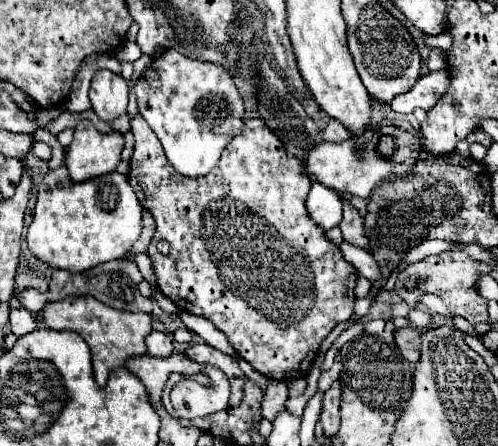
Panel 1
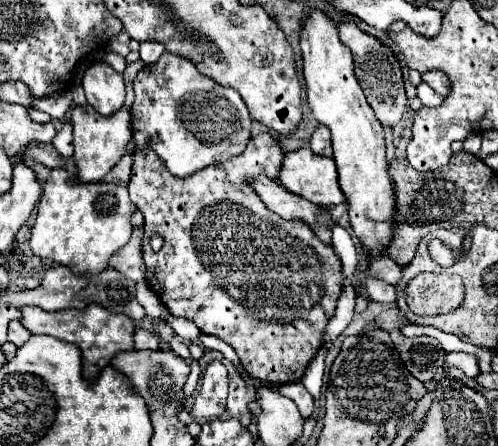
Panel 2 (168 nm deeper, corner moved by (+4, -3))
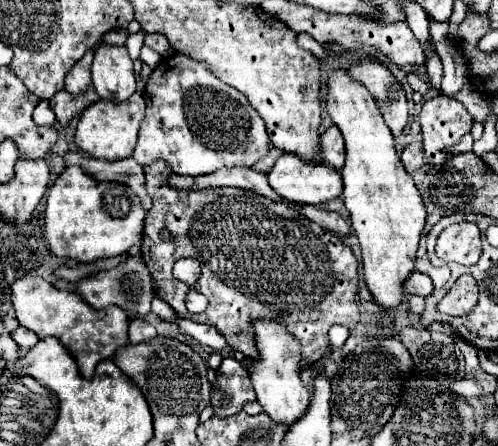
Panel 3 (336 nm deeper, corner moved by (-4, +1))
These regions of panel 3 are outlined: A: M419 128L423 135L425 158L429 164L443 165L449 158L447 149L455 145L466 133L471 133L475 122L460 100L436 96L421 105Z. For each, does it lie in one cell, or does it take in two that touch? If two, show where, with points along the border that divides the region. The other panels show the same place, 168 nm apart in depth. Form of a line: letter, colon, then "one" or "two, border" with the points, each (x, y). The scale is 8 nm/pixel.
A: one

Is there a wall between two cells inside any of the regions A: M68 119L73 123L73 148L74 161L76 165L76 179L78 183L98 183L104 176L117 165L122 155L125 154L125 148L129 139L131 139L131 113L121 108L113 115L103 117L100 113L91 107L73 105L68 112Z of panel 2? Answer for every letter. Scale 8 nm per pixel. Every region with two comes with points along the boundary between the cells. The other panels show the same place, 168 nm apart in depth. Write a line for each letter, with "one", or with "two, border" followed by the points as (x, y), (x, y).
A: one

